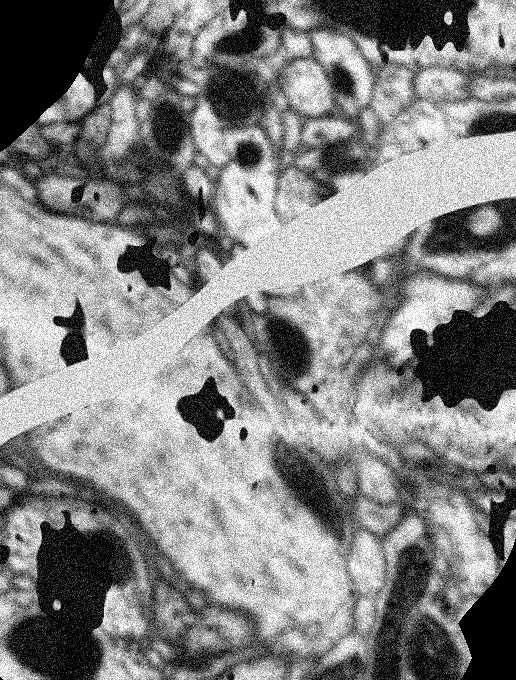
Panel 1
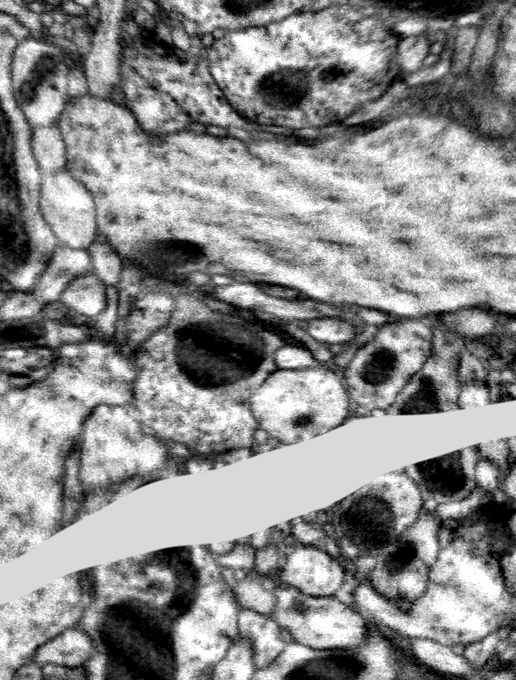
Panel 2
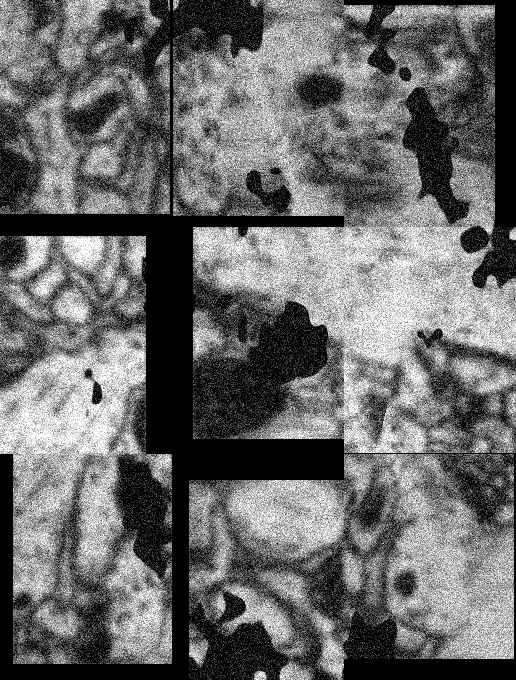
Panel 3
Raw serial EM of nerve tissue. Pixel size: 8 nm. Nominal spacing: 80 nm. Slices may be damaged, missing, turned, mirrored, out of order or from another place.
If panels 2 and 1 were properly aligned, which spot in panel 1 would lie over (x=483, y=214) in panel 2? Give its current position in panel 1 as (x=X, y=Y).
(x=5, y=263)

